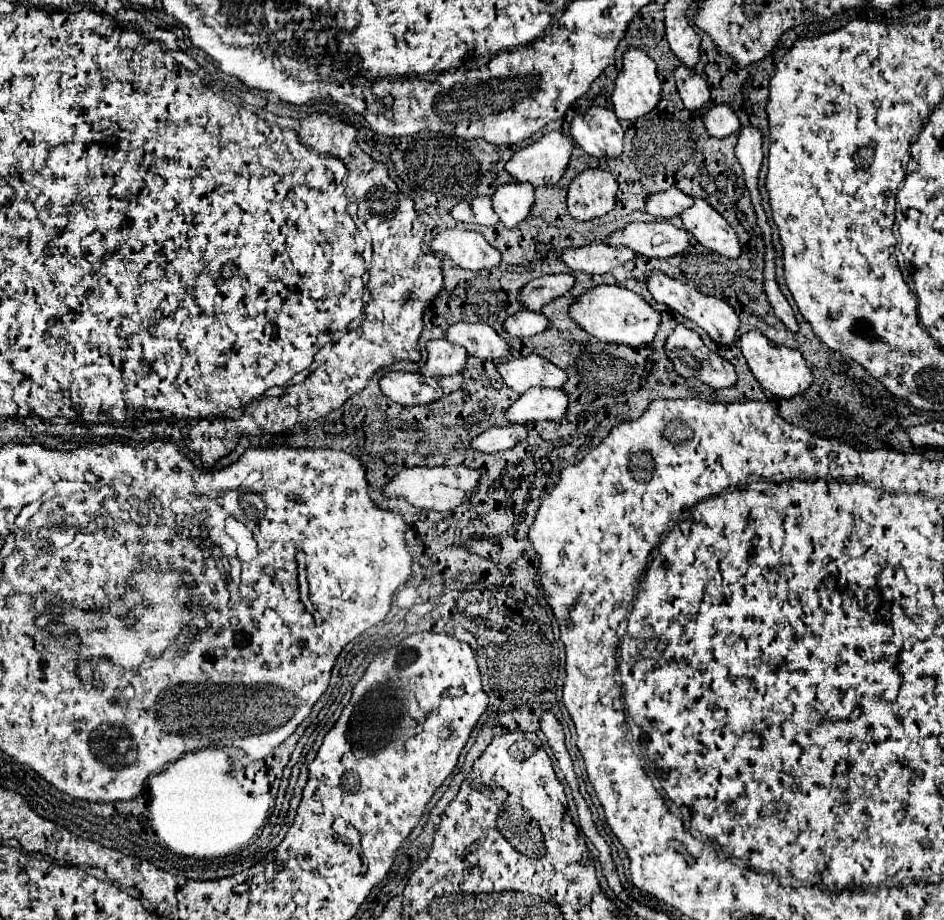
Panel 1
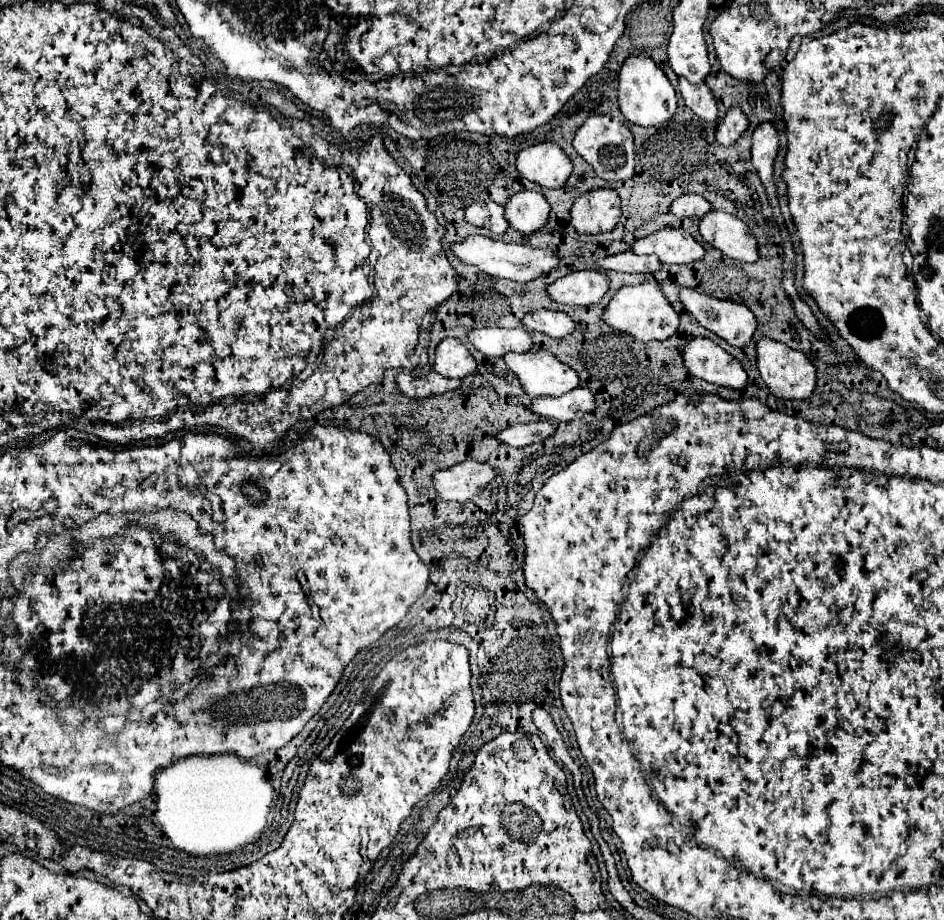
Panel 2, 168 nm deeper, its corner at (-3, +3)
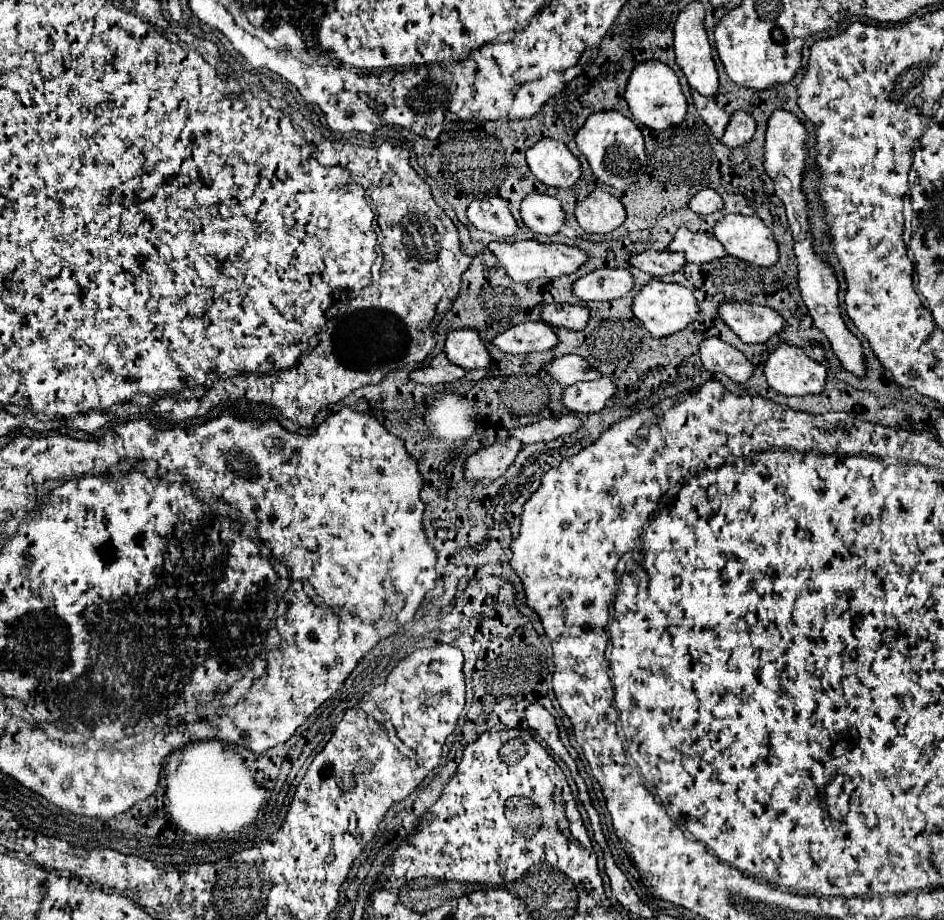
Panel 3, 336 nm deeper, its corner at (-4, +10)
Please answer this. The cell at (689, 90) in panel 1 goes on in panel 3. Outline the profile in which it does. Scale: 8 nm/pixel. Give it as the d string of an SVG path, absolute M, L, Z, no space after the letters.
M691 90L691 98L695 102L695 108L699 112L699 116L703 118L703 122L713 130L713 134L717 138L723 136L725 132L725 126L729 124L729 114L717 106L715 98L709 98L709 96L701 96L697 94L695 90Z

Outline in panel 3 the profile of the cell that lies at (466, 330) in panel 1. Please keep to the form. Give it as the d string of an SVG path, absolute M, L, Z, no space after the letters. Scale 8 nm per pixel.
M521 322L499 332L491 344L507 354L529 354L553 348L557 344L557 336L545 322Z

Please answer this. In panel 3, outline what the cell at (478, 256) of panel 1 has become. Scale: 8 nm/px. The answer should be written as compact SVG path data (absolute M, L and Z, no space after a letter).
M537 240L491 242L487 246L487 250L497 256L503 270L515 282L529 282L529 280L537 280L537 278L557 278L557 276L573 274L587 260L587 256L577 246L567 246L567 244L559 244L559 242L537 242Z

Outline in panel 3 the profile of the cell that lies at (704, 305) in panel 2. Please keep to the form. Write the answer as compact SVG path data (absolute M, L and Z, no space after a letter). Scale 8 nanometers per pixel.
M721 302L717 314L745 344L763 344L785 326L773 308L749 302Z

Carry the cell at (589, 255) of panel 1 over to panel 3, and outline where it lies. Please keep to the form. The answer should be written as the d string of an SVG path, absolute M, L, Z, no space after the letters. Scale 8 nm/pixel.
M645 250L641 254L631 256L629 264L633 268L639 268L651 276L665 276L677 272L685 264L685 256L681 252L657 252L657 250Z

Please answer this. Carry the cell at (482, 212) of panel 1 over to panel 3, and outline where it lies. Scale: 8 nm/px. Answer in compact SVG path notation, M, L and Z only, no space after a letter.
M487 198L487 200L473 200L467 208L469 222L479 230L491 232L499 238L509 238L517 230L517 222L511 216L505 200L501 198Z

